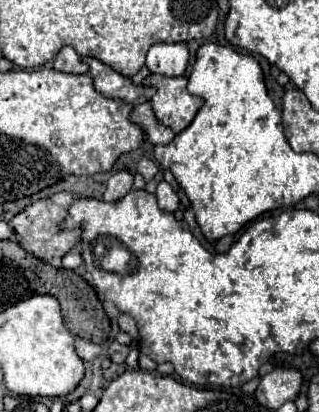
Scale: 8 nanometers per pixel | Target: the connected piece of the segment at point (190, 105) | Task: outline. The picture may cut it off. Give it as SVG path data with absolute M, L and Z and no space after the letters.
M152 75L152 79L158 79L156 95L150 99L158 121L170 127L174 133L184 131L204 105L204 99L188 93L186 77Z

